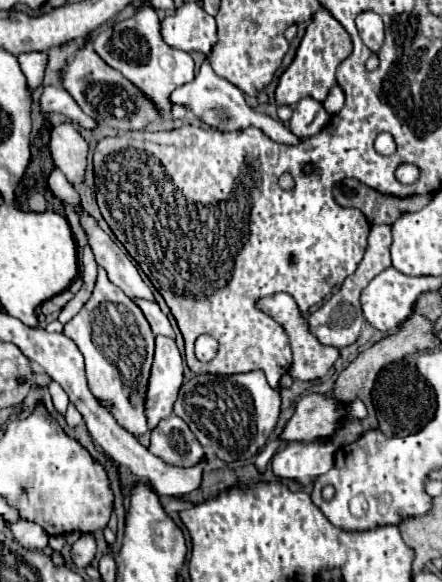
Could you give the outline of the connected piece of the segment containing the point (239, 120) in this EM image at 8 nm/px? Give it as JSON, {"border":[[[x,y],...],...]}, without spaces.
{"border":[[[208,61],[202,63],[202,69],[194,77],[194,81],[190,81],[190,83],[180,85],[178,89],[174,89],[170,93],[170,97],[168,97],[168,101],[170,101],[170,105],[182,105],[182,107],[190,109],[194,113],[194,117],[202,119],[210,129],[216,129],[216,131],[222,131],[222,133],[242,131],[242,129],[248,129],[248,127],[258,127],[258,129],[262,129],[276,143],[284,143],[284,145],[298,145],[298,143],[302,143],[302,139],[298,135],[294,135],[284,123],[274,121],[268,115],[254,111],[244,101],[244,97],[240,95],[240,89],[236,85],[232,85],[230,81],[218,77],[212,71],[212,67],[210,67]]]}

